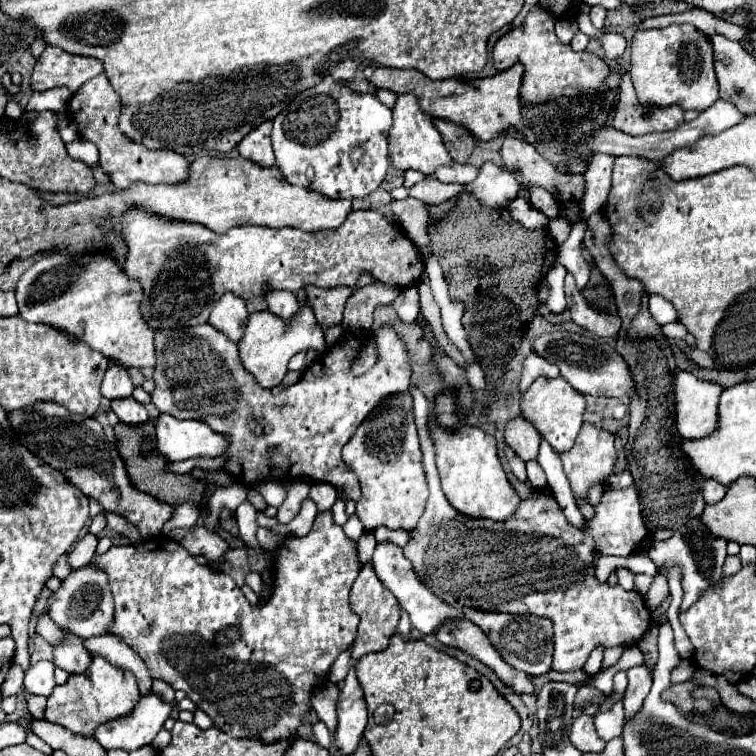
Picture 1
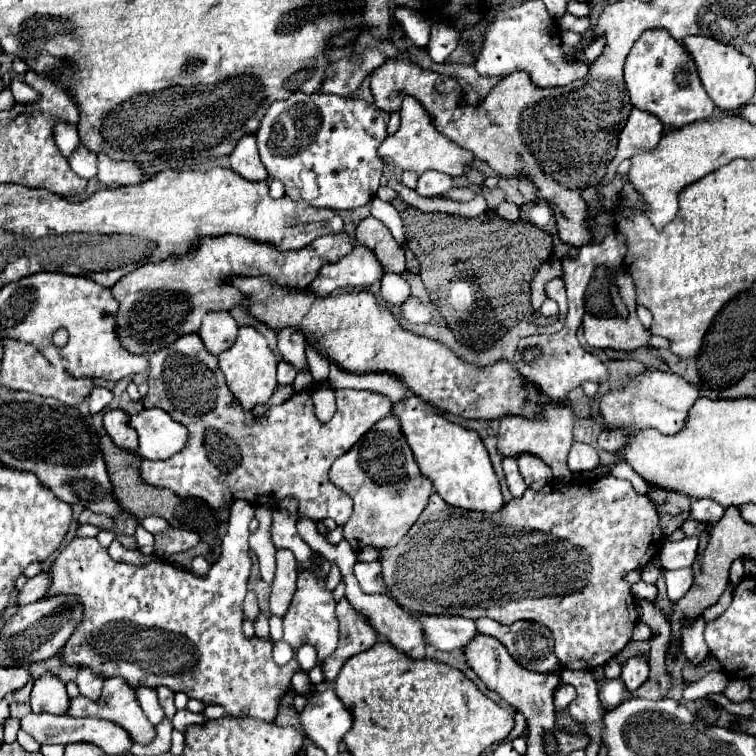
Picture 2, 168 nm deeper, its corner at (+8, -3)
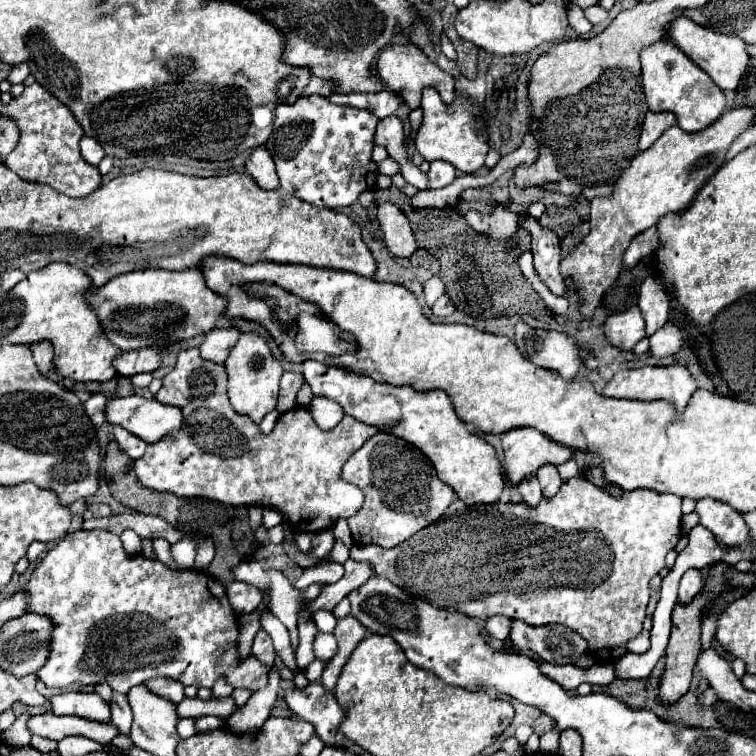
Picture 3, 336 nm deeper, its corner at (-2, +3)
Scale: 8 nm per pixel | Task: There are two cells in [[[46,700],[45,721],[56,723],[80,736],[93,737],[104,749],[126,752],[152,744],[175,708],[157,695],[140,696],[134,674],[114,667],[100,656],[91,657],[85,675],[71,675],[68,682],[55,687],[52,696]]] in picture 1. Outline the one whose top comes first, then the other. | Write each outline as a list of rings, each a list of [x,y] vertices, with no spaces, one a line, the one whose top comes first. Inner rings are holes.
[[[91,657],[85,675],[71,675],[66,684],[55,687],[52,696],[46,698],[45,721],[56,723],[80,736],[93,737],[97,725],[132,713],[140,699],[134,674],[114,667],[104,657]]]
[[[157,695],[141,696],[132,713],[97,725],[93,738],[107,750],[135,751],[152,744],[173,708]]]

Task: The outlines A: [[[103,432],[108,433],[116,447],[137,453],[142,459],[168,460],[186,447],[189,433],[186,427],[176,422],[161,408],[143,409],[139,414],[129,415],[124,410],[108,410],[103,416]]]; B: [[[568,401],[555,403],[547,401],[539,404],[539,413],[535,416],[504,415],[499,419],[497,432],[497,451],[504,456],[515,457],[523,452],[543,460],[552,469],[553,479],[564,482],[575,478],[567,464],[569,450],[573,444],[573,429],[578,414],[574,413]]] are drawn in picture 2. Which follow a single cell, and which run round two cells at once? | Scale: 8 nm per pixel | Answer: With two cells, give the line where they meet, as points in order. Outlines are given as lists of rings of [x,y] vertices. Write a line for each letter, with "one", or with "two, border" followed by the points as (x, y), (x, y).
A: two, border (129, 415), (128, 423), (137, 435), (137, 450)
B: one

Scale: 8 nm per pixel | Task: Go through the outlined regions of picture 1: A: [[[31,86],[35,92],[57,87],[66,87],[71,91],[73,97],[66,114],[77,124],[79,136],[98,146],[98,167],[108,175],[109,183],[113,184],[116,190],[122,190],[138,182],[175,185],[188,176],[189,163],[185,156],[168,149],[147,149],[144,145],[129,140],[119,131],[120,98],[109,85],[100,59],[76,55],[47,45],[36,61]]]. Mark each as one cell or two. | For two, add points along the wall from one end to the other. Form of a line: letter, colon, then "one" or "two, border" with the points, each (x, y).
A: two, border (103, 72), (93, 76), (74, 96)

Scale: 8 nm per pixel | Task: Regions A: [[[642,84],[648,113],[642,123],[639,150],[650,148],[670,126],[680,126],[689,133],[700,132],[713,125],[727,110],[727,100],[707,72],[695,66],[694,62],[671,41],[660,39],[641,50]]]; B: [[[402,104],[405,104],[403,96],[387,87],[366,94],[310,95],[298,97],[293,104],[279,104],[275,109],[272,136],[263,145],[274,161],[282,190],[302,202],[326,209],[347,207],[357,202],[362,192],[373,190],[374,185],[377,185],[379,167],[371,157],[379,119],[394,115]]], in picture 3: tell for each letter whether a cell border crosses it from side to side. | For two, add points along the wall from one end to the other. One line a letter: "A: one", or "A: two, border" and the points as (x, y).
A: two, border (649, 111), (670, 111), (675, 116), (677, 124)
B: two, border (327, 96), (329, 101), (340, 105), (367, 109), (378, 119)

